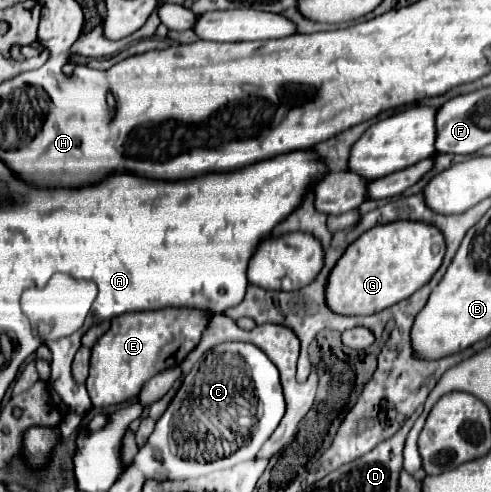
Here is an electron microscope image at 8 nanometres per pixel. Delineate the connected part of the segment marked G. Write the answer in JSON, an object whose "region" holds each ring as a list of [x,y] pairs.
{"region":[[[397,220],[375,226],[361,234],[331,270],[327,284],[327,302],[339,314],[377,314],[401,300],[407,300],[425,286],[439,270],[445,256],[443,232],[417,220]]]}

